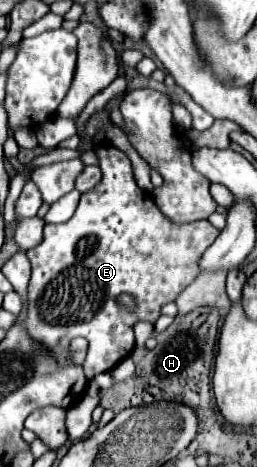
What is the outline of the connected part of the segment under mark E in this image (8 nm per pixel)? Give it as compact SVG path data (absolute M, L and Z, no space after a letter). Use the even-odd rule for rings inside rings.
M97 146L99 168L103 178L99 186L91 188L87 194L81 194L77 212L69 222L63 224L45 224L43 242L27 250L31 262L31 282L29 282L29 314L27 314L27 332L31 338L55 350L55 354L65 356L71 336L83 336L89 342L84 372L87 378L93 378L99 372L113 370L121 360L125 360L135 348L133 324L137 320L155 322L163 304L173 302L177 294L187 288L197 276L197 262L201 254L215 242L219 230L215 230L209 220L191 222L185 226L171 224L153 200L147 200L147 194L135 184L131 172L131 160L127 154L115 146ZM123 292L129 292L137 300L137 308L129 314L123 308L115 308L115 298Z

